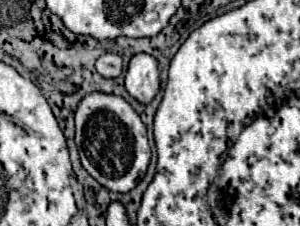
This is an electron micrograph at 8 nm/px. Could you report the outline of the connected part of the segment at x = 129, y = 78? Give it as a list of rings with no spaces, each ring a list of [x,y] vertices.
[[[136,54],[126,72],[126,90],[138,100],[148,104],[160,90],[158,60],[150,54]]]

